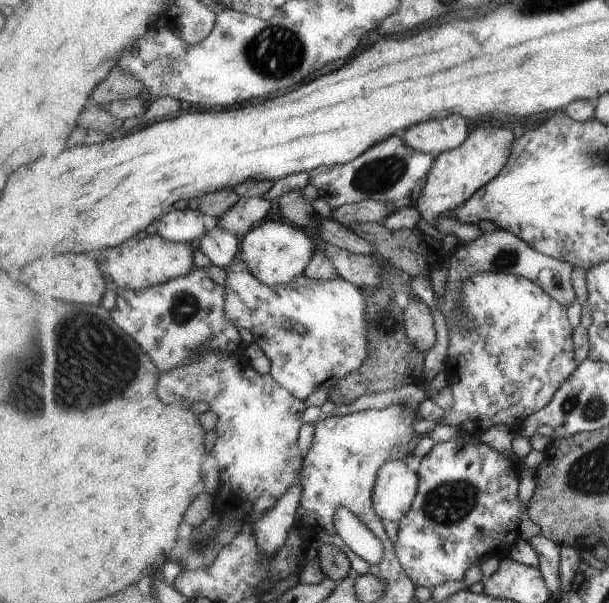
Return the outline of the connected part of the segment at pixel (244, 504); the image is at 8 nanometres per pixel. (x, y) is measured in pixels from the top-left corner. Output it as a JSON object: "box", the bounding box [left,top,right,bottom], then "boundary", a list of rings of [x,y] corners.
{"box":[157,346,306,538],"boundary":[[[206,346],[197,351],[197,358],[186,367],[161,372],[157,395],[166,404],[182,401],[193,404],[198,400],[207,402],[210,410],[219,416],[219,423],[215,428],[217,441],[210,451],[218,464],[220,478],[213,497],[213,513],[226,514],[232,523],[239,522],[242,531],[248,531],[240,533],[250,533],[257,538],[257,523],[265,518],[290,487],[294,487],[301,480],[301,470],[305,466],[306,458],[306,453],[299,444],[299,432],[305,425],[304,401],[278,384],[271,373],[263,375],[248,364],[240,364],[240,360],[236,360],[234,355],[226,351],[211,351]]]}

